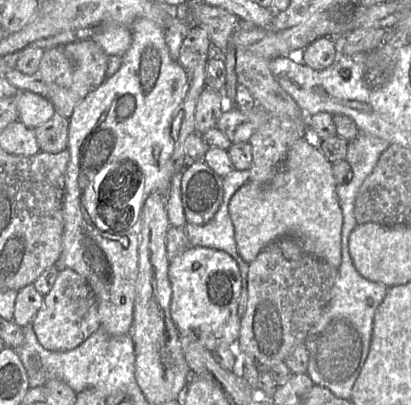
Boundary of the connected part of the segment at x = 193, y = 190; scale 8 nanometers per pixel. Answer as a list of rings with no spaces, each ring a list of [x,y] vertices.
[[[203,160],[182,172],[181,200],[186,222],[207,224],[223,201],[223,178]]]

